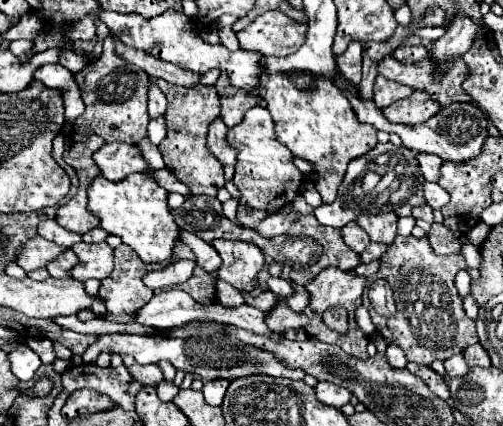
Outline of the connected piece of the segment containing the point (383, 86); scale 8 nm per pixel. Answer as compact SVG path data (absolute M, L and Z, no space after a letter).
M378 75L376 83L374 83L374 103L378 109L384 109L388 105L392 105L394 101L400 101L404 97L408 97L414 89L408 85L400 85L394 81L388 81L386 77Z

